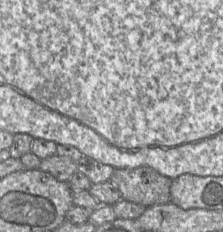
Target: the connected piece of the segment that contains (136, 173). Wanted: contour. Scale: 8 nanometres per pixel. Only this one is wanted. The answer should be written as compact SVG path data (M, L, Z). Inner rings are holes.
M151 167L115 169L110 181L126 201L146 208L170 202L172 179Z

